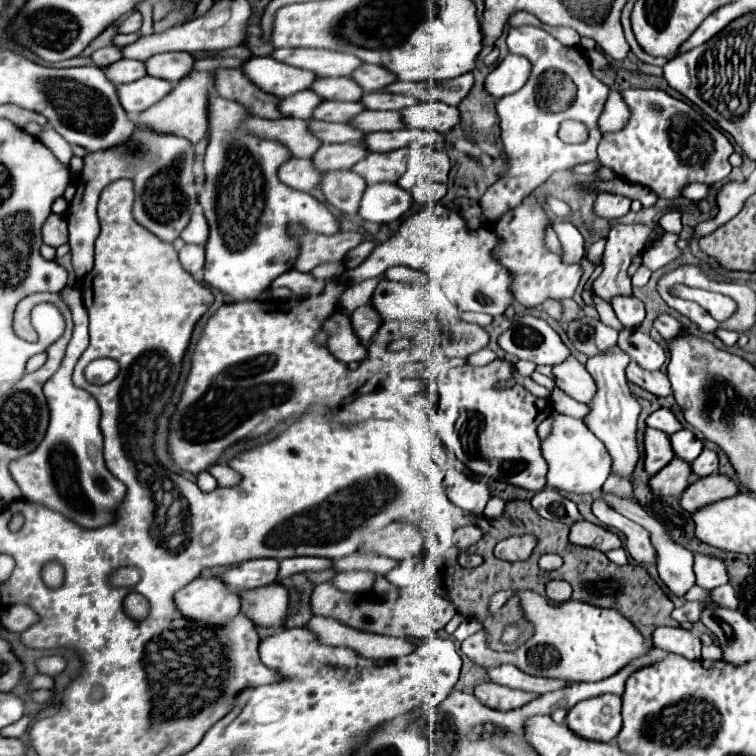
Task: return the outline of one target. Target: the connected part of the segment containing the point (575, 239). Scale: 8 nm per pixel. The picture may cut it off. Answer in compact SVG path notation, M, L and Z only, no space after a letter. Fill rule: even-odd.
M556 222L554 224L556 232L558 232L558 240L562 246L562 262L564 264L576 264L580 262L580 258L584 256L584 238L578 232L578 228L570 222Z

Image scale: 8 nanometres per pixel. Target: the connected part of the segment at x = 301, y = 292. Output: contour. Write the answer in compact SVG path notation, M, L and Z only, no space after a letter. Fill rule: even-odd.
M290 270L290 272L280 274L280 276L272 282L272 288L278 288L278 286L288 286L288 288L292 288L292 292L294 292L296 296L310 296L310 294L322 292L324 280L316 280L316 278L312 278L310 274L304 274L304 272L298 272L298 270Z

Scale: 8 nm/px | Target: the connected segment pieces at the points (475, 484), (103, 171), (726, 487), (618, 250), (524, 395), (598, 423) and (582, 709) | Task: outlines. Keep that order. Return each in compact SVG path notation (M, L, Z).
M448 472L444 484L446 484L446 496L450 498L450 502L454 502L458 508L468 510L476 516L482 514L486 502L492 498L486 482L472 480L462 472Z
M136 128L128 144L108 148L104 152L92 152L84 156L84 170L80 174L80 188L72 198L66 222L70 234L70 254L76 278L82 278L92 270L94 262L94 240L100 233L97 205L100 192L114 180L130 178L134 182L134 218L140 226L156 234L164 242L174 242L180 232L186 228L192 208L196 206L196 188L194 186L194 146L188 140L178 136L156 136L154 132L144 132Z
M712 474L712 476L704 476L698 478L694 484L690 484L682 498L680 504L686 512L696 512L712 502L724 500L724 498L732 498L738 494L738 486L724 474Z
M616 224L610 228L606 236L606 250L602 254L604 272L598 280L594 280L594 290L604 300L612 300L612 296L628 296L632 294L632 284L628 276L628 266L634 254L644 248L652 228L646 224Z
M496 358L486 366L466 364L462 368L452 368L442 378L440 398L446 404L456 404L458 418L474 410L474 436L460 436L454 422L452 436L442 440L474 474L490 476L494 480L504 478L508 484L538 492L546 486L546 460L540 450L542 440L538 438L536 428L551 415L553 406L550 400L530 394L522 384L504 392L494 388L498 380L510 378L514 378L514 364L506 358Z
M612 346L596 356L590 356L586 362L588 372L598 384L598 392L594 396L594 402L590 406L590 414L586 416L584 424L604 442L606 450L612 456L612 474L630 478L634 472L634 466L638 462L638 444L636 444L636 420L640 414L640 404L628 390L628 382L624 376L624 368L628 366L630 358L618 348Z
M602 694L596 698L588 698L578 702L568 710L566 724L580 732L580 736L588 736L588 740L614 740L622 730L622 700L616 694Z

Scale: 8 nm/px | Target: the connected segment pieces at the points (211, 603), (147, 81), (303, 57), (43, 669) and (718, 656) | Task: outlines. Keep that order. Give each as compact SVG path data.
M196 578L174 594L176 608L192 620L226 624L240 612L240 598L218 578Z
M144 76L130 84L116 86L118 100L128 114L136 114L150 108L152 104L162 100L170 90L172 90L172 82L162 78L152 78L152 76Z
M278 48L272 54L290 66L318 72L318 76L350 76L362 62L348 52L314 50L314 48Z
M62 656L42 657L36 662L36 667L41 674L56 676L66 668L66 658L62 658Z
M712 644L709 646L703 646L701 651L701 658L704 660L721 660L723 658L723 652L718 644Z

